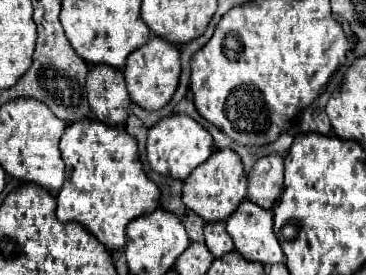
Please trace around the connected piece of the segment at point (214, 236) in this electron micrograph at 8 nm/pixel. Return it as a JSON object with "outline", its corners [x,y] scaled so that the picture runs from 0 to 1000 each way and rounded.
{"outline":[[[609,804],[560,818],[560,891],[571,898],[571,913],[587,935],[604,935],[604,927],[637,913],[637,876],[626,869],[626,855],[615,840],[615,811]]]}

